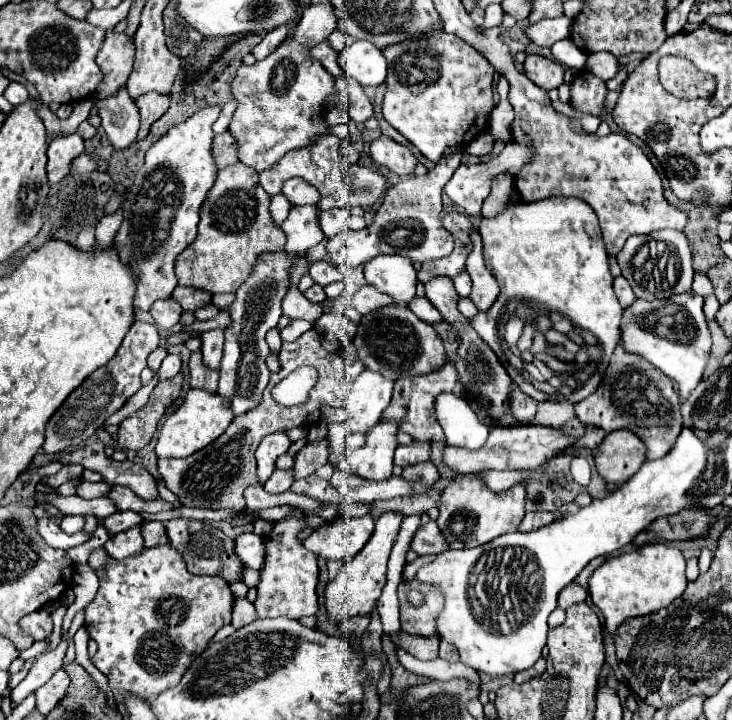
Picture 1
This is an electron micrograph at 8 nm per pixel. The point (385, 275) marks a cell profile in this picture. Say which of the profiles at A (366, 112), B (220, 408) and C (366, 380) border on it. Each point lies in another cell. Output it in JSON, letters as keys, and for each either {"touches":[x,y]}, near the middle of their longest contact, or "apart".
{"A":"apart","B":"apart","C":"apart"}

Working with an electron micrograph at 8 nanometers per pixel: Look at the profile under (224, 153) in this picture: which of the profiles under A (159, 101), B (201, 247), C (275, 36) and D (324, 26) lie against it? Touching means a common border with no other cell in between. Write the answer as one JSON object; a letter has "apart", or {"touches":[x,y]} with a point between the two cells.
{"A":"apart","B":{"touches":[227,165]},"C":"apart","D":{"touches":[234,144]}}

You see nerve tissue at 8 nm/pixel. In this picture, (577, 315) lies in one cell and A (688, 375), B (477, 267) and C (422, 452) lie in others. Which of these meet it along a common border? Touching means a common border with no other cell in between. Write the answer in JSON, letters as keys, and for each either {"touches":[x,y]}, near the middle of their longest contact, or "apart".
{"A":{"touches":[619,326]},"B":{"touches":[488,271]},"C":"apart"}

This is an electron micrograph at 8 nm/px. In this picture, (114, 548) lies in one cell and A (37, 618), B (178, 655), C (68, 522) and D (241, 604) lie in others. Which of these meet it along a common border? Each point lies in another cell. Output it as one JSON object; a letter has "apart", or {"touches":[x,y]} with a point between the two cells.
{"A":"apart","B":{"touches":[123,557]},"C":"apart","D":"apart"}

